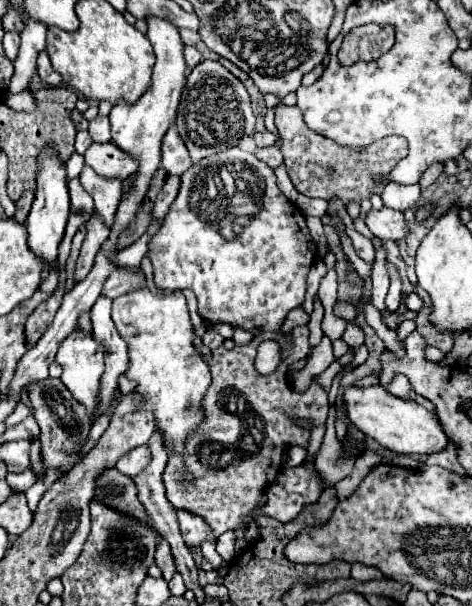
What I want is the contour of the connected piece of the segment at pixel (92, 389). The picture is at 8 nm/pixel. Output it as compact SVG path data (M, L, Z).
M74 331L72 335L68 335L58 353L56 353L56 361L62 365L62 383L68 387L68 391L72 393L72 397L82 403L88 411L88 415L92 415L96 411L96 403L98 403L98 391L100 391L100 375L104 371L104 349L94 343L92 335L84 335L82 331Z

